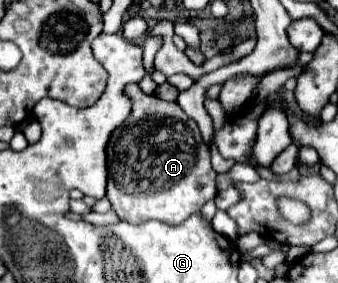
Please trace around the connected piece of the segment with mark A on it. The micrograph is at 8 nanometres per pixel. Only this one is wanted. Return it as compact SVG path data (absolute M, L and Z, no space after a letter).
M126 85L124 93L132 99L134 103L134 109L132 109L132 115L130 115L130 123L138 123L142 119L148 119L148 117L156 117L156 119L170 119L174 123L174 143L164 143L162 149L152 149L152 155L140 155L138 157L138 169L136 169L136 161L132 161L130 169L112 169L112 163L110 163L110 169L108 169L108 187L106 187L106 197L110 199L112 203L112 209L128 223L144 223L148 219L158 219L158 221L164 221L164 223L170 223L170 225L180 225L182 221L186 221L192 213L200 213L200 209L204 207L204 203L208 203L210 199L216 197L216 173L210 165L210 151L208 151L208 145L206 141L202 139L200 135L200 129L196 125L194 119L190 119L178 103L170 103L170 101L164 101L156 95L146 95L138 85Z

